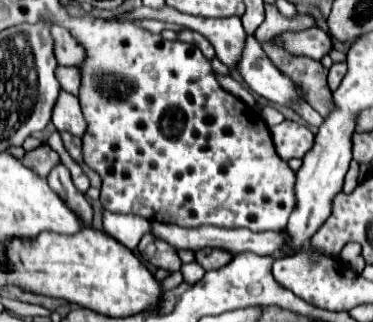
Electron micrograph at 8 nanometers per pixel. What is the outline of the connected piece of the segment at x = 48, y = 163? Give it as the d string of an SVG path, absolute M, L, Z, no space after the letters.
M40 145L32 151L26 151L24 157L20 159L26 167L30 167L36 175L40 177L48 177L48 173L60 163L60 157L54 149L50 149L50 145Z

